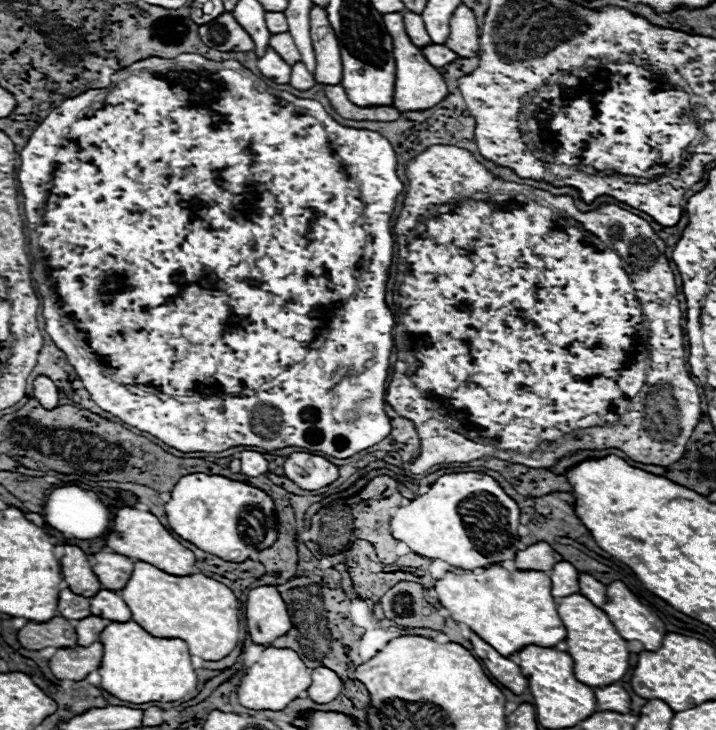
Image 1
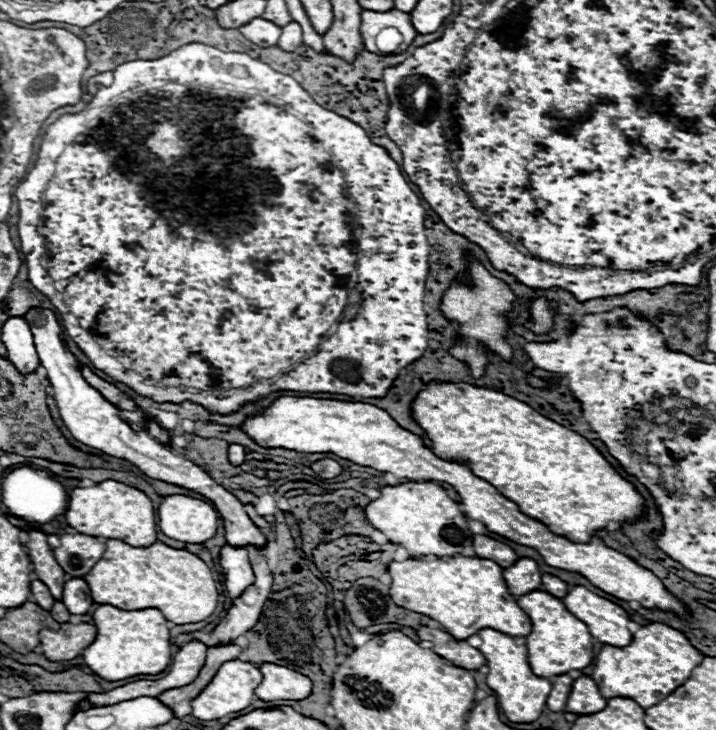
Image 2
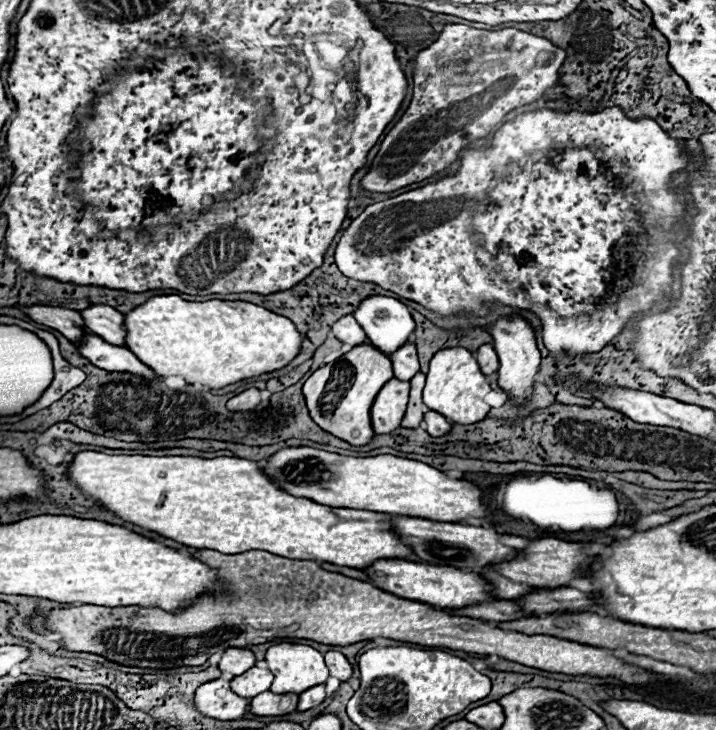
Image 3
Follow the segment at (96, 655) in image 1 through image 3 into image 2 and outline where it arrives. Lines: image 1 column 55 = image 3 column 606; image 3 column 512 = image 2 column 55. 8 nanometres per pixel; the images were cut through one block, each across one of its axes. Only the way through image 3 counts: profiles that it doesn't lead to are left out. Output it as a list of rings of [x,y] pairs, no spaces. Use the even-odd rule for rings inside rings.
[[[62,624],[60,630],[42,630],[40,632],[40,646],[44,656],[52,662],[60,660],[74,660],[88,648],[96,638],[96,626],[92,624]]]

